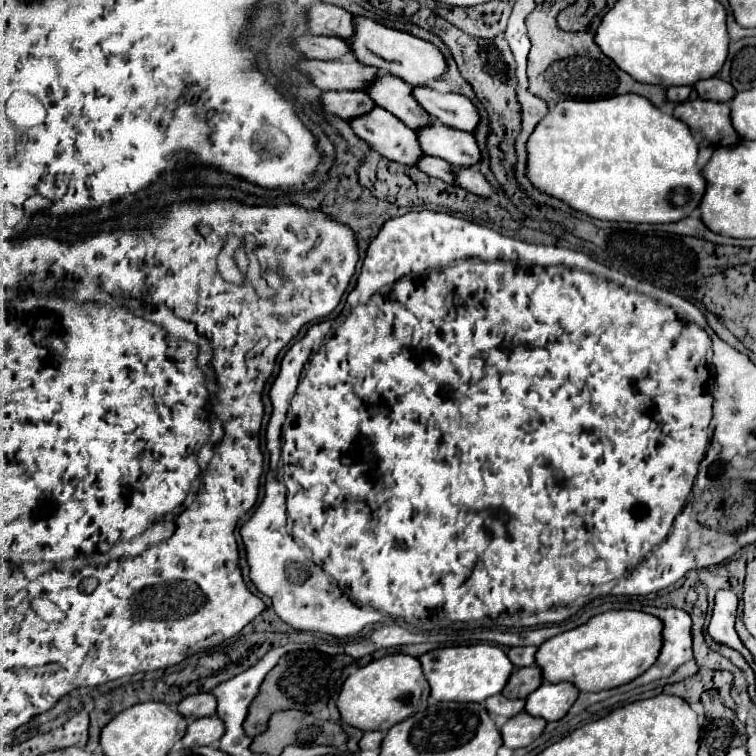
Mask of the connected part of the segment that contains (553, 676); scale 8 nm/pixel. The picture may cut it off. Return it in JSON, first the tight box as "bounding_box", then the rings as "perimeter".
{"bounding_box":[537,610,663,692],"perimeter":[[[609,610],[603,614],[593,616],[587,624],[561,632],[549,638],[537,650],[537,666],[543,670],[543,678],[547,682],[573,682],[581,692],[601,692],[607,688],[615,688],[627,684],[641,676],[661,654],[661,636],[663,636],[663,622],[657,616],[635,612],[635,610]]]}

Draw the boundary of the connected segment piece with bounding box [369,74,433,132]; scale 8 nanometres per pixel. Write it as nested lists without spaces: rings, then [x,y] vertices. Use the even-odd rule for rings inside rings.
[[[383,74],[377,86],[371,86],[369,96],[375,100],[377,106],[389,110],[393,116],[397,116],[403,124],[407,124],[415,132],[433,124],[431,116],[427,116],[425,110],[415,100],[413,88],[401,78]]]

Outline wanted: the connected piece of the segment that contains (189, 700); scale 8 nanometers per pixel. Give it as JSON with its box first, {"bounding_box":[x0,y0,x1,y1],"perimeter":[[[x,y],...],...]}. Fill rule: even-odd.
{"bounding_box":[179,692,217,718],"perimeter":[[[201,692],[201,694],[193,694],[187,696],[185,700],[181,700],[179,704],[179,712],[185,718],[201,718],[201,716],[213,716],[217,708],[215,696],[209,692]]]}

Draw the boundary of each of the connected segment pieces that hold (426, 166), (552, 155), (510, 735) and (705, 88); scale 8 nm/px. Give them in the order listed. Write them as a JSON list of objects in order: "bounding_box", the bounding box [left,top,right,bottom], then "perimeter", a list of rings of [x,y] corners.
[{"bounding_box":[417,156,455,186],"perimeter":[[[427,156],[427,158],[423,158],[423,162],[419,162],[417,168],[423,170],[425,174],[431,174],[433,178],[439,178],[439,180],[443,180],[443,182],[455,186],[453,168],[451,168],[447,162],[439,160],[439,158],[431,158],[431,156]]]},{"bounding_box":[527,94,705,224],"perimeter":[[[637,94],[587,102],[559,102],[531,134],[527,154],[527,176],[535,188],[599,220],[671,224],[687,218],[701,204],[705,194],[705,178],[697,166],[699,144],[691,128]]]},{"bounding_box":[501,714,545,750],"perimeter":[[[517,714],[513,716],[503,728],[501,728],[501,734],[503,734],[503,744],[511,750],[517,750],[517,748],[525,748],[529,746],[535,738],[539,738],[539,734],[543,732],[545,728],[545,720],[543,718],[535,718],[531,714]]]},{"bounding_box":[695,78,735,102],"perimeter":[[[721,78],[697,82],[695,90],[703,100],[713,100],[713,102],[731,102],[735,96],[735,88]]]}]

